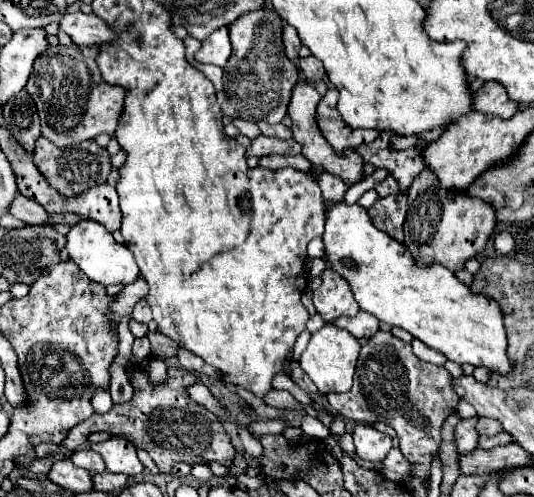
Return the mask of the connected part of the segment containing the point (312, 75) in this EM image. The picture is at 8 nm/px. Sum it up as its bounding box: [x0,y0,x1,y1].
[299,55,325,81]

